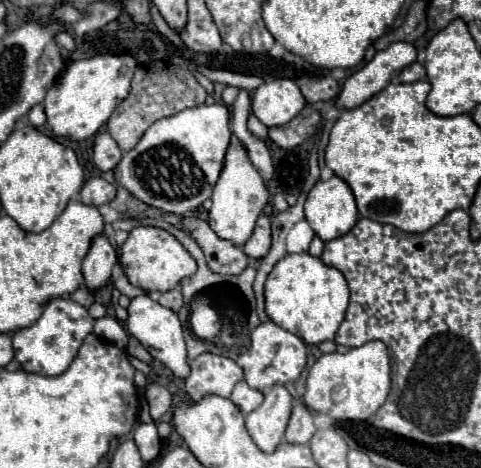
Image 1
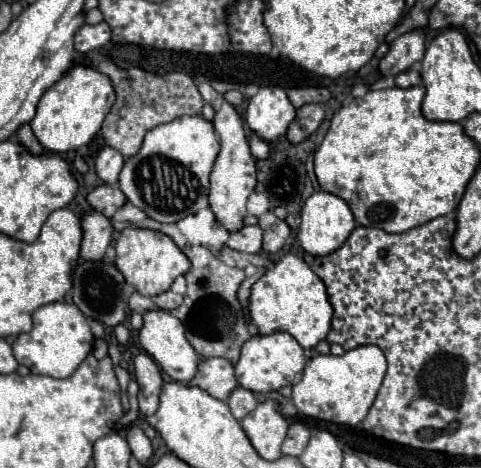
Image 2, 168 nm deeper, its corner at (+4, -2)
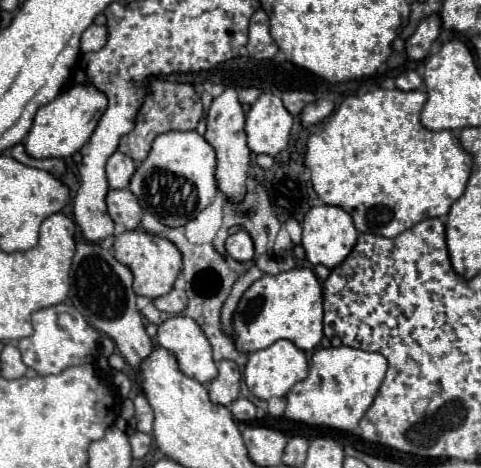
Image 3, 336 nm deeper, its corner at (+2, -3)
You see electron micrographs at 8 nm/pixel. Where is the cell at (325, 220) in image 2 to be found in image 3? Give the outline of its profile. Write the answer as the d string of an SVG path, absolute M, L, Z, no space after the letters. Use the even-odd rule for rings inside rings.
M320 205L320 207L312 207L304 217L302 247L306 251L306 259L312 265L324 265L328 269L338 267L350 255L356 239L358 239L358 231L352 223L352 217L344 209L332 205Z

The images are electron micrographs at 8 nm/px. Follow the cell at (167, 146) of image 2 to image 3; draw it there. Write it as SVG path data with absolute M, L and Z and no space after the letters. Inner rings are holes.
M168 131L154 139L150 155L138 165L136 173L132 175L130 191L136 195L140 207L146 213L154 215L160 223L164 223L166 227L182 227L214 201L214 197L216 197L214 169L216 169L216 153L202 135L198 135L196 131L186 131L186 133Z

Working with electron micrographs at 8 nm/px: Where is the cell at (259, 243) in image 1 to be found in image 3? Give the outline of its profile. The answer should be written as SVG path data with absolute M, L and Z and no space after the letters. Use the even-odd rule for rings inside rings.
M238 231L226 239L226 253L236 261L252 261L254 259L254 245L246 231Z

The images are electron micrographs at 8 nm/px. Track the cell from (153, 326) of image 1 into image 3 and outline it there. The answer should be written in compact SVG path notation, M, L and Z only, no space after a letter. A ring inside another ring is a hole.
M186 315L166 319L158 327L158 345L170 349L178 357L180 369L202 385L210 383L218 375L212 347L194 319Z

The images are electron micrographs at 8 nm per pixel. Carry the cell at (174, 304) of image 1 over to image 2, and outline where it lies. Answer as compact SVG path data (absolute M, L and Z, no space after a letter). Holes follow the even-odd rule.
M168 290L168 292L164 292L164 294L158 294L158 296L154 296L152 298L154 300L154 304L156 304L156 308L160 308L160 310L174 310L174 308L178 308L180 304L182 304L182 296L180 294L174 294L172 290Z

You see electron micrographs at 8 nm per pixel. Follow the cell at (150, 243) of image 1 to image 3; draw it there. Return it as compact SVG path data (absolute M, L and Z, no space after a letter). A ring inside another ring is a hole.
M124 231L122 235L118 235L114 241L114 257L120 263L130 267L130 271L134 275L136 295L144 295L150 299L166 295L172 289L172 285L182 269L182 255L176 249L176 245L158 235L156 235L156 243L154 243L154 235L144 233L144 231Z

